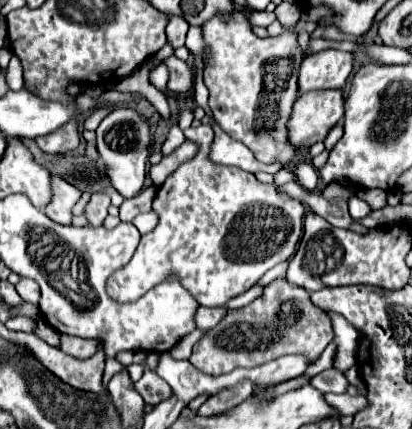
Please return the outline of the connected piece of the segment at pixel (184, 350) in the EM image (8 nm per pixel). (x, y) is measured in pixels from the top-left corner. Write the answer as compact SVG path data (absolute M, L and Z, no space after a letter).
M199 329L191 331L189 335L185 335L185 337L169 351L169 355L171 355L173 359L179 359L179 361L189 359L189 357L191 357L191 349L193 349L193 345L197 343L197 339L199 339L201 335L203 335L203 331L199 331Z

